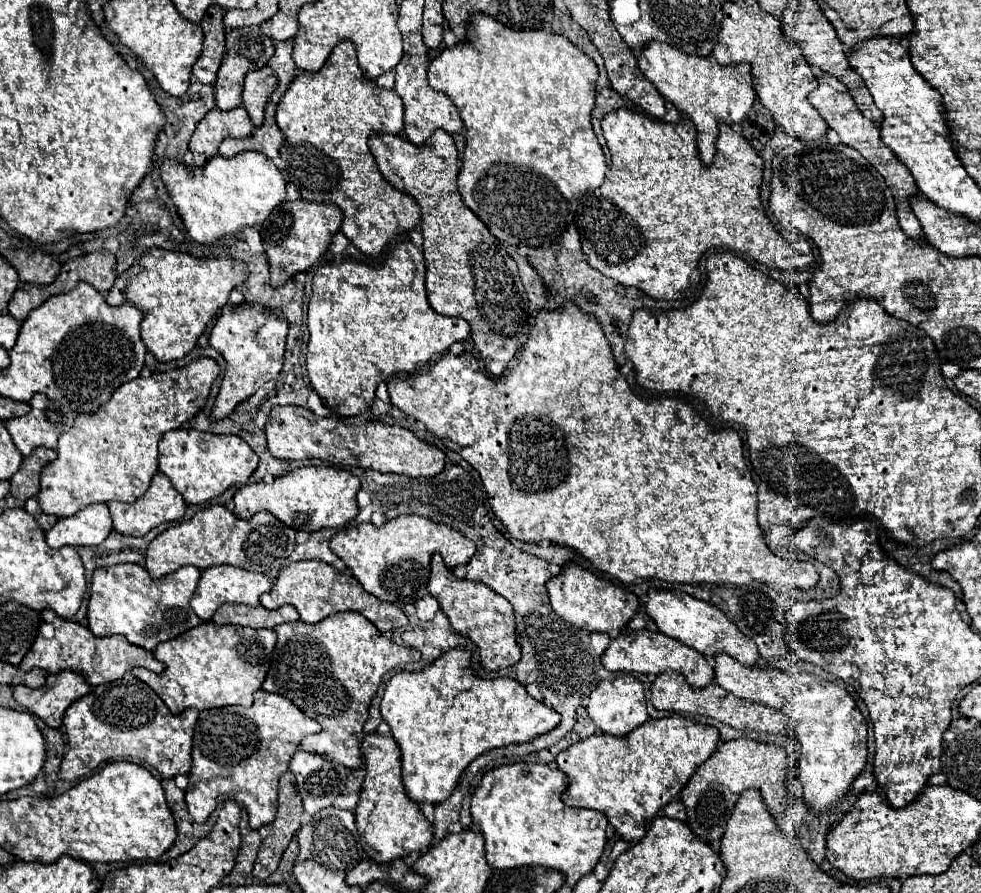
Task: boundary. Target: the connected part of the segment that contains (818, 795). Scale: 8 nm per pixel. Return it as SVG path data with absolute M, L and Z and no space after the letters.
M725 653L715 657L715 683L739 699L767 705L787 715L801 746L797 777L805 807L815 815L835 811L867 765L867 723L849 691L805 671L745 667Z

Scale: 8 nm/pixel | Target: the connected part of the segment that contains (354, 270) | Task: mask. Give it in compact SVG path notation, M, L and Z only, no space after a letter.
M405 241L405 243L399 243L393 253L387 257L387 261L381 265L381 267L369 267L365 263L357 263L353 259L349 261L343 261L343 263L325 263L317 269L315 277L313 277L313 295L311 295L311 301L309 301L309 315L307 315L307 327L309 327L309 345L307 345L307 375L309 375L309 381L311 381L311 387L313 391L319 393L321 401L325 407L329 407L331 411L335 411L337 415L341 417L355 417L355 415L361 415L365 413L371 405L373 405L373 399L375 399L375 389L381 381L387 381L391 379L393 375L395 377L405 377L405 375L413 375L415 371L419 371L419 367L427 365L431 359L435 359L437 355L443 355L449 351L449 347L453 343L463 343L467 341L469 333L471 333L471 327L465 319L457 319L457 317L445 317L445 315L439 315L435 313L429 303L427 303L427 297L425 297L425 259L423 259L423 251L419 247L415 247L413 243Z

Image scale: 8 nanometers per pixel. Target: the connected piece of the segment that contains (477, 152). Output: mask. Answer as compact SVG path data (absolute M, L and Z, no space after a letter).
M473 13L471 15L471 23L467 27L467 39L465 43L459 43L451 49L443 49L439 57L435 57L429 65L427 71L427 79L429 79L429 87L445 93L455 107L459 109L459 115L463 119L465 125L465 153L463 153L463 165L459 171L459 193L463 197L463 203L485 223L485 227L503 243L503 245L527 245L527 247L541 247L547 249L547 245L555 245L559 243L561 235L565 233L565 229L575 221L575 209L579 207L579 201L583 195L587 195L589 191L597 189L603 179L605 179L605 161L603 161L603 151L597 143L597 137L593 137L593 127L591 127L591 111L595 107L595 87L597 87L597 65L579 49L575 47L569 39L555 35L555 33L547 33L547 31L513 31L507 29L503 25L499 25L497 21L491 21L491 17L481 15L481 13Z

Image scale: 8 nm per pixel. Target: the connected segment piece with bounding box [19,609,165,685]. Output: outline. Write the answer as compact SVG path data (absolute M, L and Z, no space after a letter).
M45 609L40 615L39 633L35 643L19 665L19 669L23 669L23 671L31 671L33 667L41 667L47 673L77 671L85 677L85 681L89 685L101 685L101 683L111 683L111 681L121 679L133 667L145 667L155 673L163 673L163 669L165 669L153 657L151 651L129 643L123 635L95 637L87 627L73 623L73 621L65 621L65 619L57 617L57 613L51 609Z

